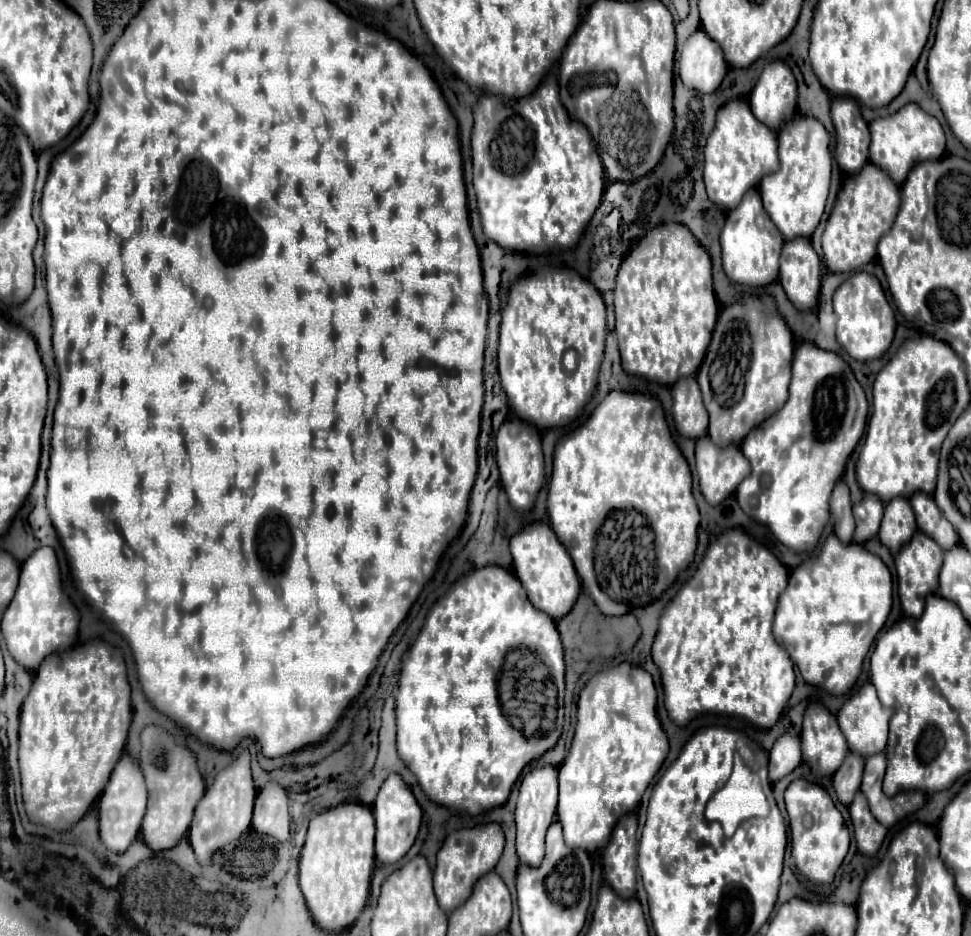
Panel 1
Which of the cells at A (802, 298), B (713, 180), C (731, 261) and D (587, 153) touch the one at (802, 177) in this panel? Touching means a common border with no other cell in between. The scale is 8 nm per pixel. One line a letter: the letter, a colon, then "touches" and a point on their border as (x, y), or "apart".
A: touches (798, 236)
B: touches (778, 160)
C: touches (770, 216)
D: apart

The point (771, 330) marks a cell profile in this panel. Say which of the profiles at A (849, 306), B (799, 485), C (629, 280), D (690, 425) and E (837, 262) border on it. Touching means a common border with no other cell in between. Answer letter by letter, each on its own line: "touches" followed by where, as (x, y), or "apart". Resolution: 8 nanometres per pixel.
A: apart
B: touches (784, 403)
C: touches (707, 349)
D: touches (703, 403)
E: apart

